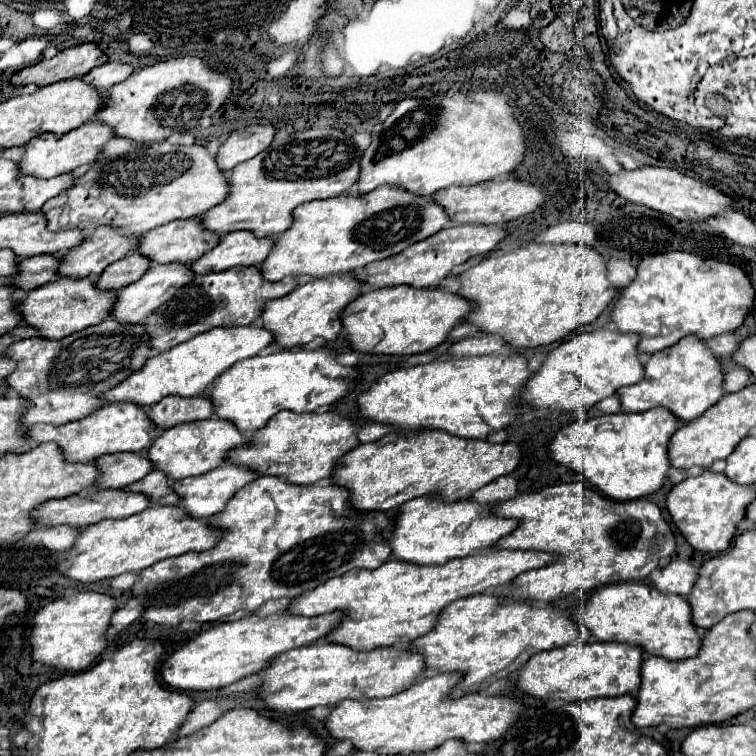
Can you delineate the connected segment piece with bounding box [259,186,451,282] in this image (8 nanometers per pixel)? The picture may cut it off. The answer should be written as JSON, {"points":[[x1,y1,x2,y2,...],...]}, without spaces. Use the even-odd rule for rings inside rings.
{"points":[[381,186,365,194,365,198,349,198,347,194,341,194,329,200,313,200,293,210,293,224,281,236,275,238,269,256,259,268,261,268,263,278,269,282,277,282,285,276,301,276,301,274,307,274,313,278,325,278,329,274,355,272,371,262,395,256,407,246,419,240,425,240,447,226,451,224,447,220,445,210,433,204,429,196,421,198,417,194,405,194,405,190,393,190,391,186]]}

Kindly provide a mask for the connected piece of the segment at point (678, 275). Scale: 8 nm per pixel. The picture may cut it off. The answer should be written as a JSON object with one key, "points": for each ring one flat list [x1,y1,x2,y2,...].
{"points":[[663,252,645,256,637,266,637,276,631,280,627,288,619,292,619,298,611,310,611,322,623,334,637,334,639,340,639,354,655,354,663,348,677,344,681,338,693,334,701,340,709,340,713,336,737,330,749,310,753,308,755,294,751,280,747,274,731,262,719,262,713,258,699,258,689,252]]}

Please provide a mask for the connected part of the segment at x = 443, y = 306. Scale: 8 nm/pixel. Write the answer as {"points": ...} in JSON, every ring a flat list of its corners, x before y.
{"points":[[393,286,359,294,359,298,345,306,341,314,341,324,349,348,355,352,407,356,429,352,439,346,449,330,465,318,465,312,469,314,471,310,473,304,463,300,459,294,431,288]]}

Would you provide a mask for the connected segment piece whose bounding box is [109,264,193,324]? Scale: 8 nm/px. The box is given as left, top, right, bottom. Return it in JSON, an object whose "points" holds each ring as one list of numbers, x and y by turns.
{"points":[[151,264,145,276,125,288,121,288,115,296,115,306,109,310,109,318,117,322,127,322,127,324,139,324,151,310,155,310,161,302,169,302,173,294,185,286,185,282,193,280,193,272,189,270,189,264]]}

